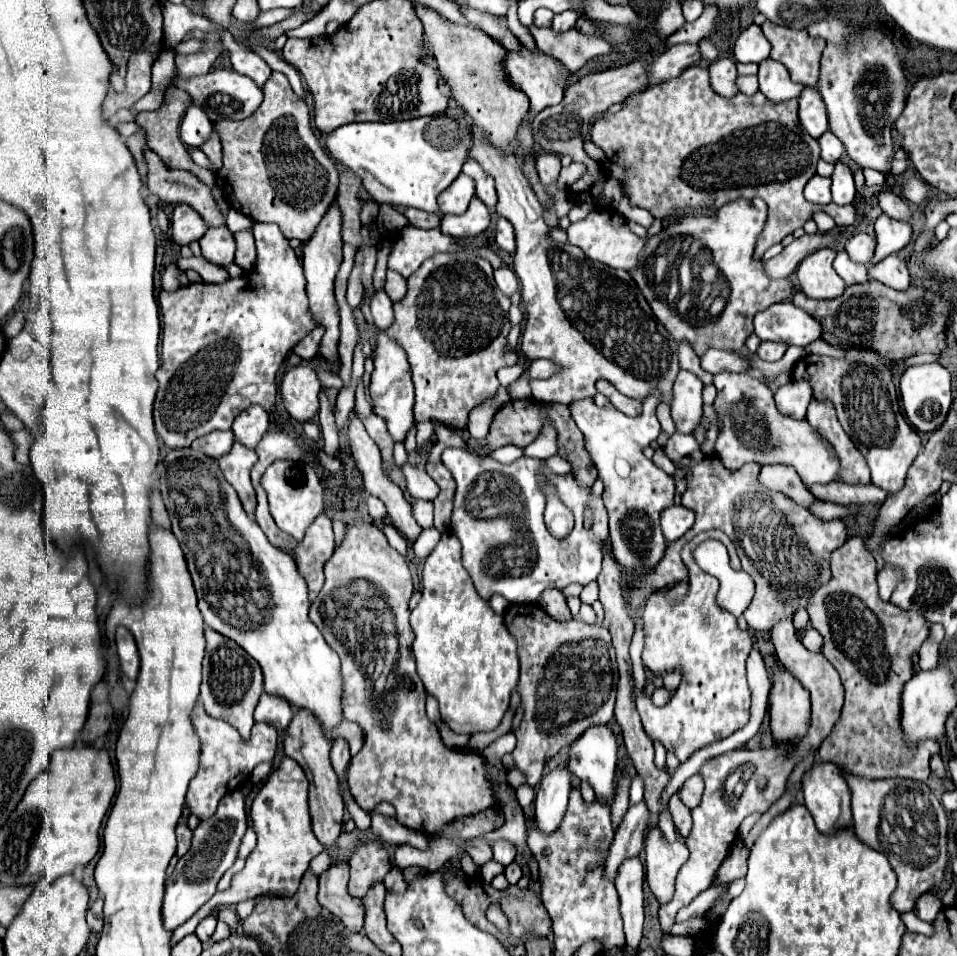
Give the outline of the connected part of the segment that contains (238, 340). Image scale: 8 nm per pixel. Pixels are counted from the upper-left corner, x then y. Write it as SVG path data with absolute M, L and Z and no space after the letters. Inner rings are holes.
M255 222L253 226L257 244L257 266L241 278L223 284L189 284L175 292L159 292L161 308L161 366L157 370L159 390L155 400L155 430L169 448L187 448L199 436L213 430L231 430L239 412L251 404L259 404L271 412L277 398L277 372L293 346L307 336L315 322L309 314L305 276L299 258L295 256L289 240L275 224Z

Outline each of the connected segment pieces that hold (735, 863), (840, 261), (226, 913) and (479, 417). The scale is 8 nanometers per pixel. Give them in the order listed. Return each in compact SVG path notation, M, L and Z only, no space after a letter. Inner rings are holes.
M735 848L729 852L727 860L721 864L719 872L715 874L715 882L733 882L737 878L743 878L747 872L747 856L743 848Z
M841 248L833 260L833 268L835 272L845 280L847 286L851 284L859 284L859 282L865 282L867 280L867 266L865 264L855 264L847 252Z
M229 908L221 909L217 914L217 919L224 921L230 926L230 928L232 928L231 930L236 931L239 923L239 917L233 910Z
M501 386L491 400L487 400L487 402L483 402L483 404L475 407L470 412L468 418L467 430L469 430L469 434L471 434L473 438L483 438L483 436L487 436L489 424L491 424L493 416L498 408L503 406L507 400L509 400L509 394L507 394L507 390Z

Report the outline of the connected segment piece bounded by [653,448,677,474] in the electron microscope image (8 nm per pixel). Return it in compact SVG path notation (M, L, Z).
M657 448L657 450L655 450L655 454L653 454L653 462L655 462L661 470L665 470L667 474L673 474L673 472L677 470L677 468L673 466L673 462L665 456L665 452L663 452L661 448Z

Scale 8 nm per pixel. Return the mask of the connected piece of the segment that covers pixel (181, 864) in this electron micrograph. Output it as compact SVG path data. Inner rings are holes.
M235 790L223 796L219 802L219 808L215 812L217 822L199 822L199 826L193 830L193 842L191 852L187 852L183 858L179 858L175 874L171 884L167 884L165 890L165 902L163 902L163 920L167 930L175 930L183 922L187 922L213 894L219 878L231 868L239 854L241 838L247 830L247 814L245 814L245 796Z

